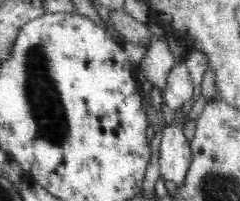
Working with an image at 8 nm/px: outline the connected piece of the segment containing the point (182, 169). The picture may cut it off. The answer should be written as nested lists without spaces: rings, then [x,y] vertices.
[[[166,124],[159,148],[160,177],[182,185],[192,161],[191,143],[186,140],[182,126]]]

